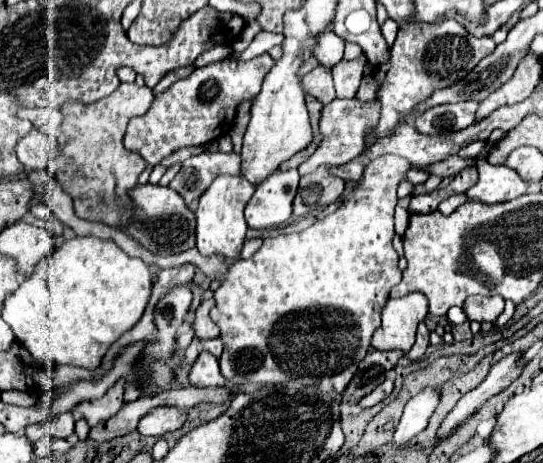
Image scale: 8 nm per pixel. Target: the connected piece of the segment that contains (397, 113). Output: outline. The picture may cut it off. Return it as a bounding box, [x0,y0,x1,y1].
[367,20,495,144]

